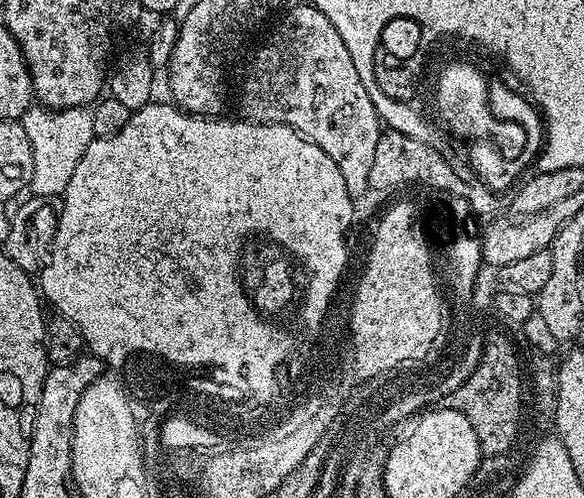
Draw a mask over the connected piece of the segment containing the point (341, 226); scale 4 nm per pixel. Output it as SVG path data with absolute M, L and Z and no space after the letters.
M152 100L140 110L132 113L129 124L125 124L125 128L121 128L121 132L117 132L117 136L112 138L94 137L85 148L85 156L81 156L76 170L73 171L73 176L69 180L69 188L65 188L65 192L61 195L63 211L59 214L59 227L55 230L55 243L51 246L51 259L48 262L46 259L41 270L41 275L43 274L41 294L50 305L52 302L59 309L56 311L62 317L70 320L82 332L86 349L95 357L100 358L108 367L112 366L114 362L119 362L119 358L123 358L123 354L131 354L131 350L159 350L159 354L167 354L167 358L176 358L178 362L192 362L195 366L214 364L219 373L219 378L224 378L226 382L231 382L235 386L243 386L246 390L260 390L264 396L267 396L271 394L271 389L275 386L275 373L278 372L279 365L283 361L284 365L292 357L293 351L291 349L295 346L295 337L298 334L307 334L310 330L318 331L324 325L335 292L345 278L343 269L347 266L347 229L350 228L351 217L355 214L354 208L351 207L353 199L349 188L345 188L345 180L341 177L341 171L337 168L337 164L333 164L333 160L329 160L329 156L325 156L325 152L321 152L321 148L317 148L317 144L313 144L293 128L269 124L268 122L238 121L230 122L227 116L189 114L180 110L170 101L158 102L158 100Z

